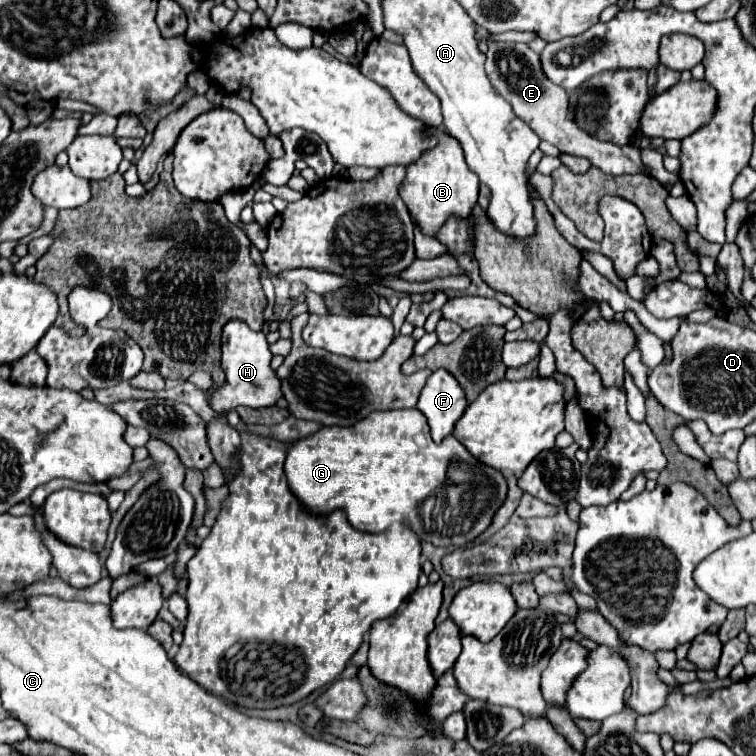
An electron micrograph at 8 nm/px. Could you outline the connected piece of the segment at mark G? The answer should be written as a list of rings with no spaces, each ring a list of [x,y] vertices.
[[[418,409],[376,411],[350,427],[322,427],[318,433],[292,443],[286,457],[286,475],[294,495],[310,513],[322,515],[332,509],[342,509],[352,527],[368,533],[386,531],[392,523],[406,523],[422,541],[438,547],[464,547],[472,543],[492,525],[508,493],[506,477],[472,457],[454,435],[448,435],[436,445],[430,437],[426,417]]]

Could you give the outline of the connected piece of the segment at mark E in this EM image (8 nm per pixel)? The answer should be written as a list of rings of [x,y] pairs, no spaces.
[[[488,41],[488,53],[486,53],[486,75],[490,79],[490,83],[494,85],[494,89],[512,105],[514,113],[532,127],[532,131],[542,139],[542,141],[548,141],[552,145],[556,145],[562,153],[570,153],[570,155],[576,155],[576,157],[586,157],[594,167],[598,167],[600,171],[608,173],[608,175],[650,175],[650,169],[642,163],[640,159],[640,149],[636,147],[618,147],[614,143],[608,143],[608,141],[600,141],[596,137],[590,137],[586,131],[580,131],[568,117],[568,93],[552,83],[546,75],[544,75],[544,69],[542,69],[542,63],[540,63],[540,55],[534,53],[526,43],[498,43],[498,41]]]

